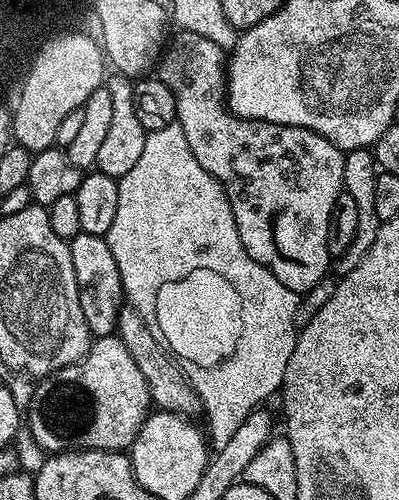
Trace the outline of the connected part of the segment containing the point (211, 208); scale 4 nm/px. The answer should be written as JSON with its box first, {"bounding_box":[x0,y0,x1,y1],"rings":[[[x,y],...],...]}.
{"bounding_box":[111,124,299,451],"rings":[[[174,124],[148,131],[143,144],[143,156],[139,156],[131,172],[119,179],[117,187],[119,209],[111,224],[113,238],[125,238],[125,234],[129,234],[125,226],[129,226],[129,222],[137,222],[137,226],[141,226],[141,230],[137,230],[137,238],[145,238],[145,242],[137,242],[137,250],[145,250],[149,242],[157,242],[157,246],[161,246],[161,242],[177,242],[177,250],[189,250],[185,258],[197,266],[197,270],[189,270],[189,278],[181,278],[181,282],[173,282],[173,286],[165,286],[165,290],[161,290],[161,298],[165,298],[165,314],[161,314],[161,318],[165,318],[165,330],[173,330],[173,334],[185,334],[185,326],[181,326],[181,322],[185,322],[185,314],[181,314],[177,306],[169,310],[169,302],[173,302],[169,294],[181,294],[181,286],[193,286],[193,290],[197,290],[197,298],[201,298],[201,330],[197,330],[197,338],[169,338],[164,345],[178,363],[202,376],[201,381],[194,382],[193,387],[203,399],[204,413],[209,413],[207,434],[214,451],[224,448],[250,412],[268,403],[265,401],[272,394],[274,397],[285,382],[287,360],[291,360],[291,352],[295,352],[299,333],[299,296],[263,264],[256,262],[247,248],[243,248],[243,240],[239,240],[239,228],[235,228],[231,204],[223,188],[208,174],[203,164],[195,160],[195,152],[191,152],[191,144],[187,144],[187,136],[183,136],[181,126]]]}

